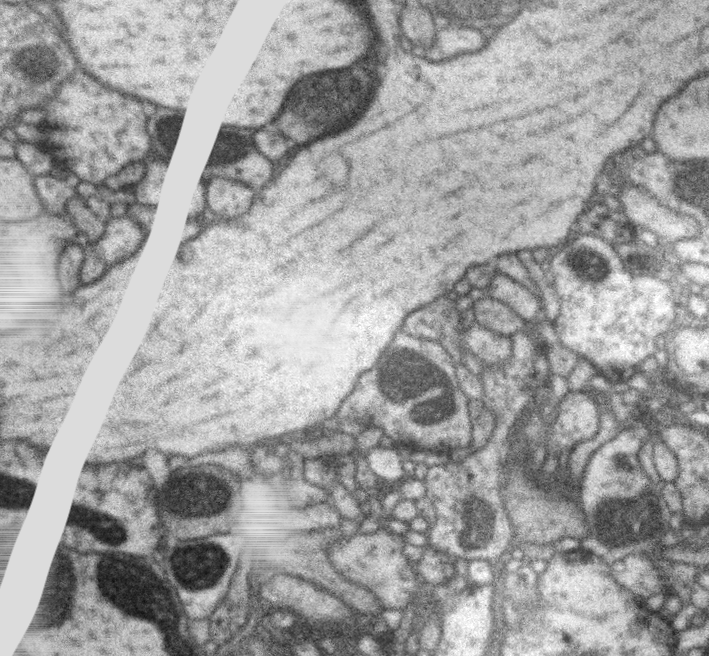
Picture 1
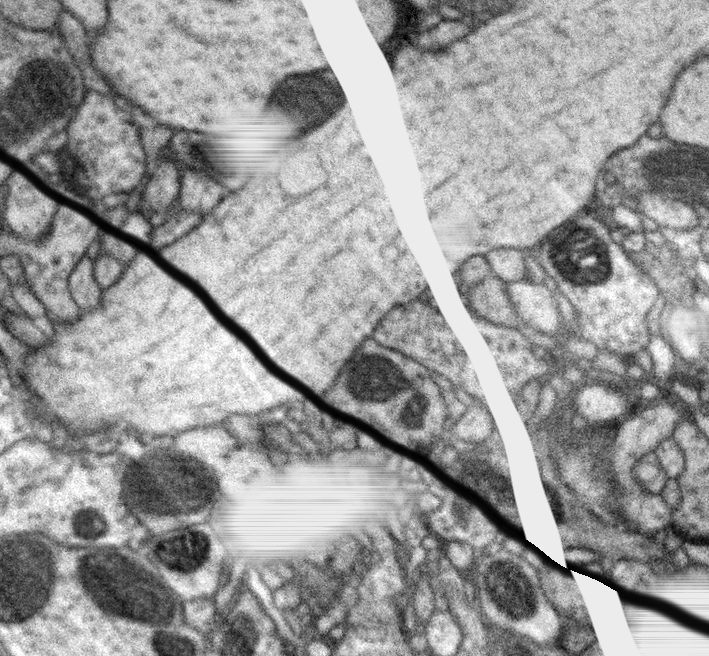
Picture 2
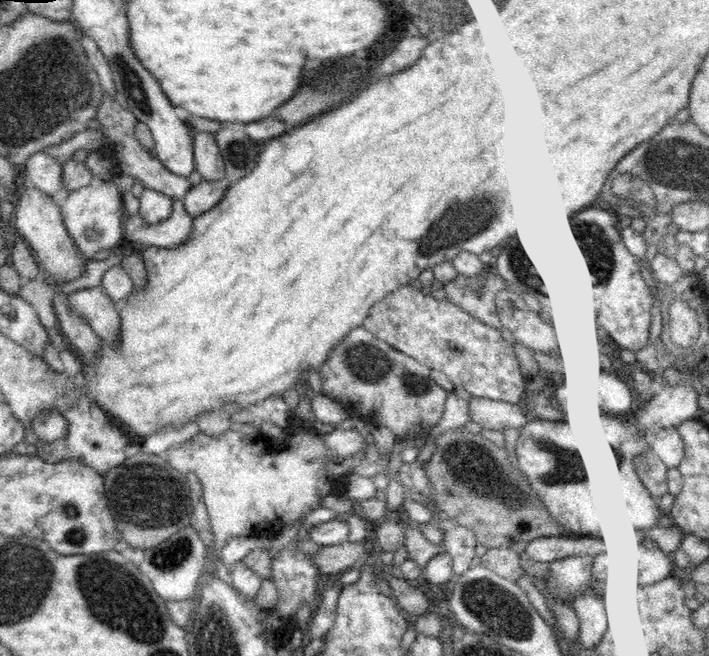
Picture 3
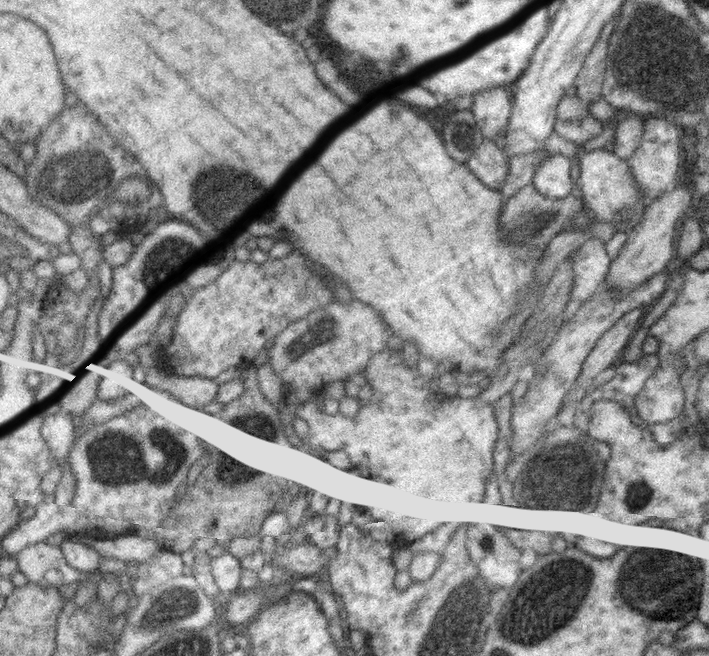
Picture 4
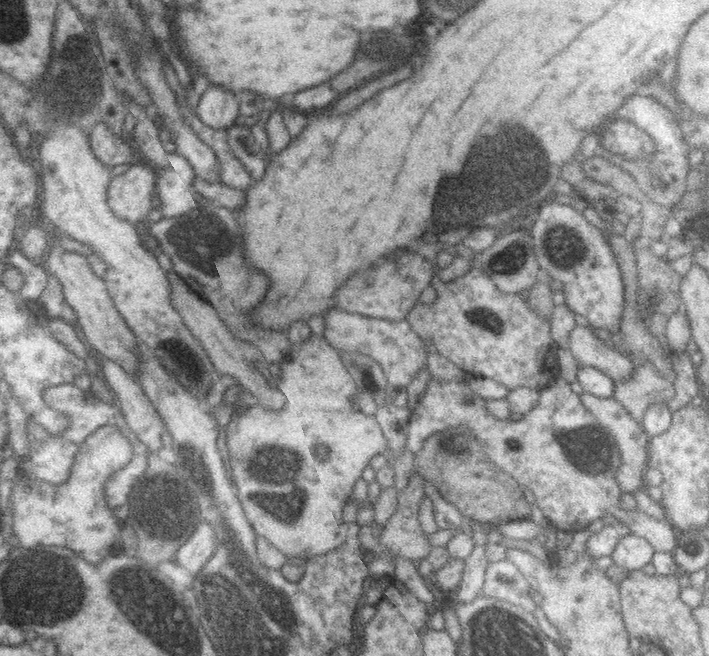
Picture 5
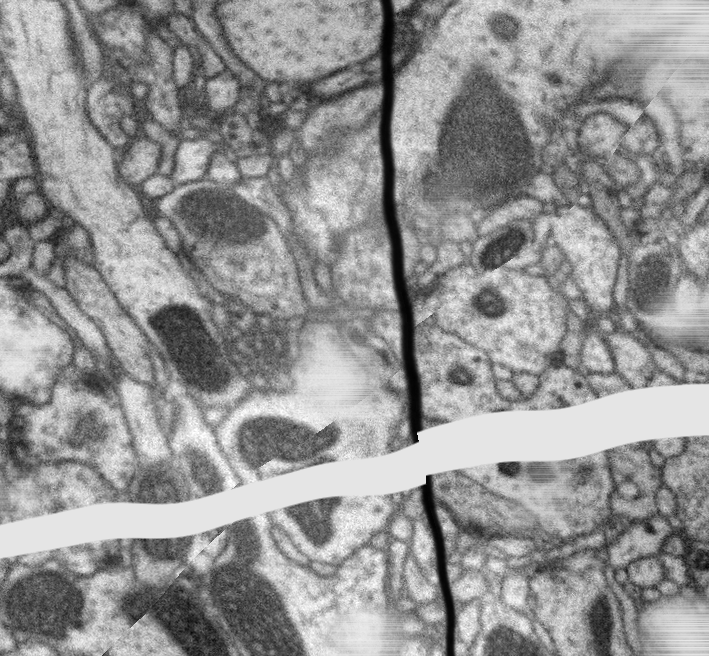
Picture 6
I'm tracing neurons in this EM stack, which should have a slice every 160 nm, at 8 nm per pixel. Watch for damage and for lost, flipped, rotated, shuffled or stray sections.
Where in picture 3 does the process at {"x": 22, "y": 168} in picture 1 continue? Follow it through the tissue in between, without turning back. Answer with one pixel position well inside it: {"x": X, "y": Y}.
{"x": 40, "y": 219}

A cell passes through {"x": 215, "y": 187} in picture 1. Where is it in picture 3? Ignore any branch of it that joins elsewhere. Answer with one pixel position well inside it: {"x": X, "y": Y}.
{"x": 208, "y": 163}

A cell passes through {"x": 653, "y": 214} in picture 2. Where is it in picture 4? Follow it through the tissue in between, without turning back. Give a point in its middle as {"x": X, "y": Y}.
{"x": 2, "y": 190}

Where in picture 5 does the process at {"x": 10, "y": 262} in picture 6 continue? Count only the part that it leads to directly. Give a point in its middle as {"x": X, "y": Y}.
{"x": 38, "y": 280}

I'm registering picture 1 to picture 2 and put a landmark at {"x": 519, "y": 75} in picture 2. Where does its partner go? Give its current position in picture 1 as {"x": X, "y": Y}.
{"x": 516, "y": 86}

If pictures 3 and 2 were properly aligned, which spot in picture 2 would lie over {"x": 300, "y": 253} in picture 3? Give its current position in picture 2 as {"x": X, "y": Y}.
{"x": 301, "y": 264}

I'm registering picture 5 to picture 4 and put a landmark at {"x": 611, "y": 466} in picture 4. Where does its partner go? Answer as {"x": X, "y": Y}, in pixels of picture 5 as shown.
{"x": 116, "y": 490}

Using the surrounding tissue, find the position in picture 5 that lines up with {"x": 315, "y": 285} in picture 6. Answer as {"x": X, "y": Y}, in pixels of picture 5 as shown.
{"x": 303, "y": 296}

